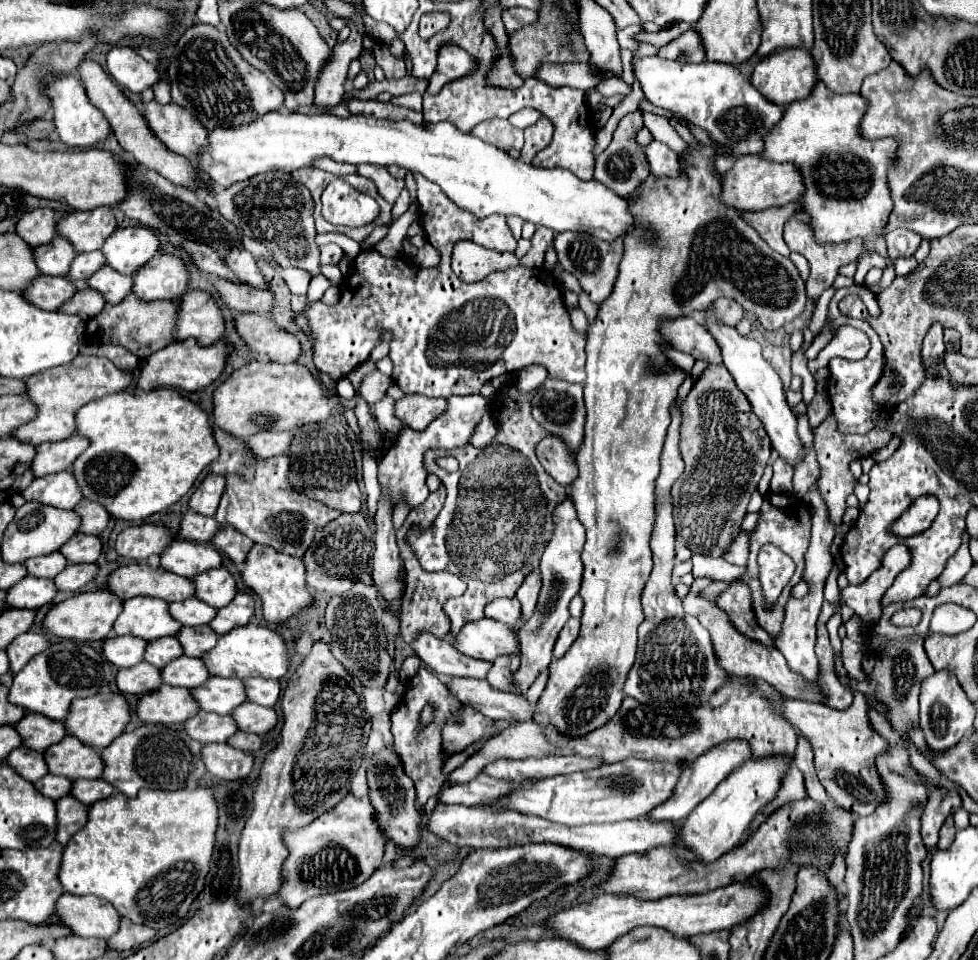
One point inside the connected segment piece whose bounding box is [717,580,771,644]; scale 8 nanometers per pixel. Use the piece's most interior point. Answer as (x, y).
(736, 600)

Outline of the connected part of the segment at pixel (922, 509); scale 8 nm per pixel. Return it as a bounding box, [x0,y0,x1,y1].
[893,496,939,536]

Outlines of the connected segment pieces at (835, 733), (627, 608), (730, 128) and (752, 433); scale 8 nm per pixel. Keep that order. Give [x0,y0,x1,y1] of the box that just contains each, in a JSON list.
[[781,656,889,816],[535,144,805,736],[633,56,785,156],[671,364,771,558]]

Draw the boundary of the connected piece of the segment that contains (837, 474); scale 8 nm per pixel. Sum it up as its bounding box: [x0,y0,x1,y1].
[815,412,893,536]

